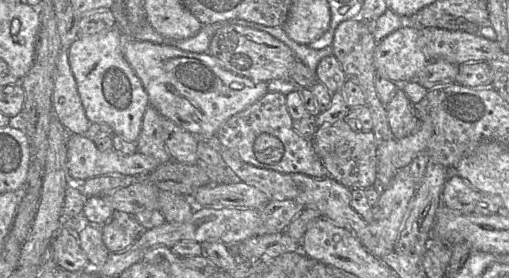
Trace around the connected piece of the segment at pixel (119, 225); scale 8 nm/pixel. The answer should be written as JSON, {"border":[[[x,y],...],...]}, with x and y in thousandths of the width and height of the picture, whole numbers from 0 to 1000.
{"border":[[[224,763],[198,824],[202,871],[216,910],[253,892],[283,827],[261,773],[246,763]]]}

